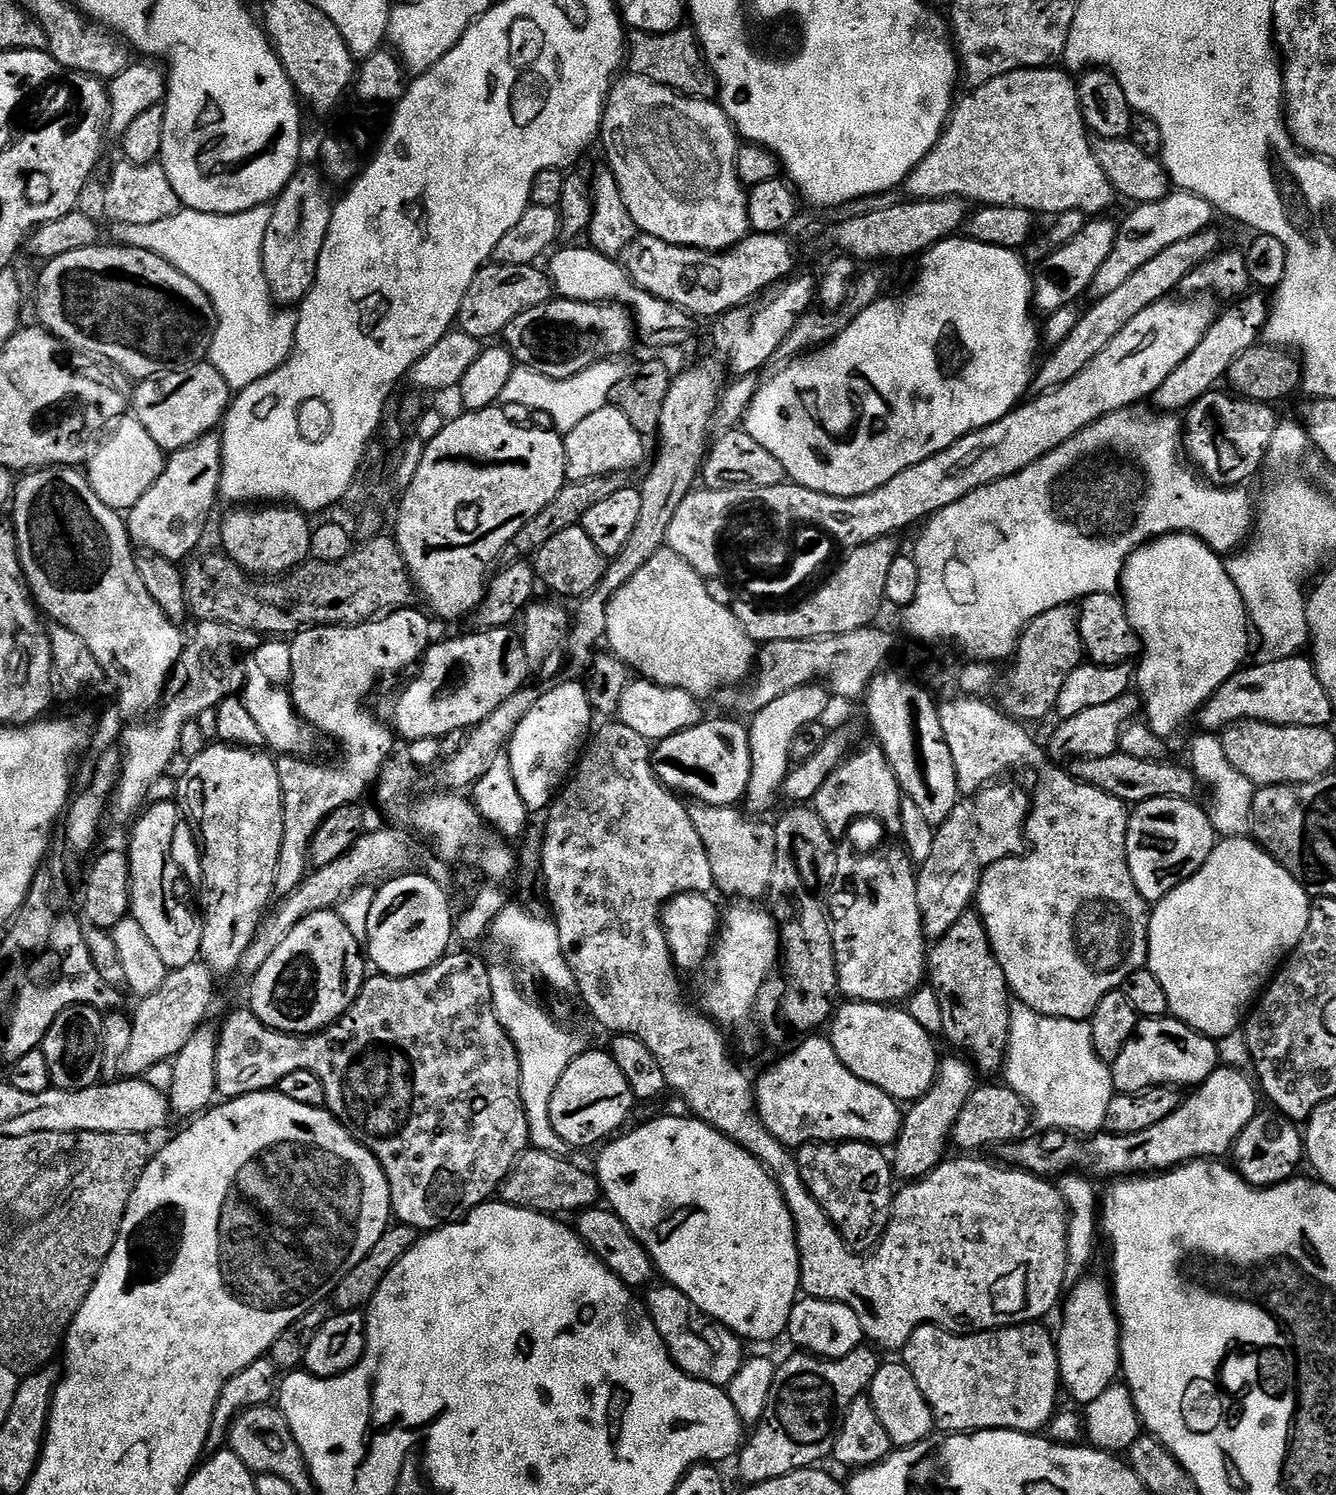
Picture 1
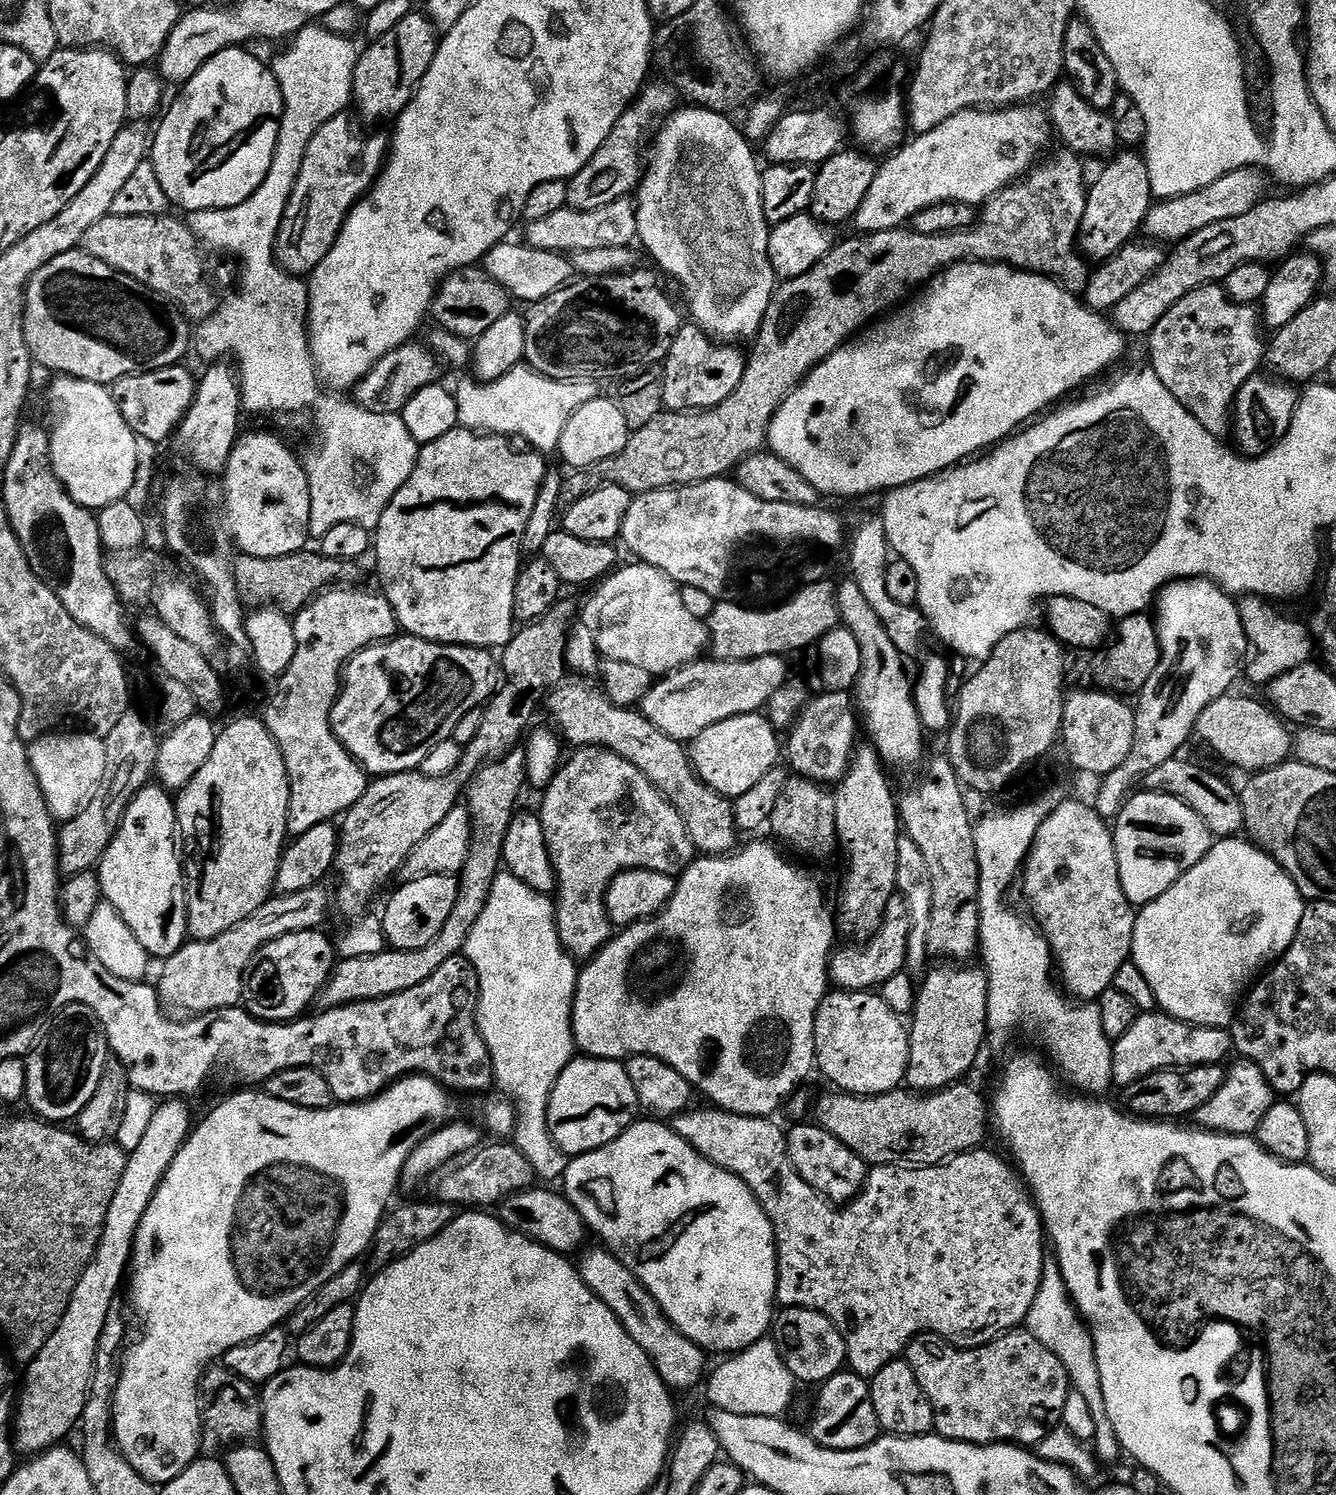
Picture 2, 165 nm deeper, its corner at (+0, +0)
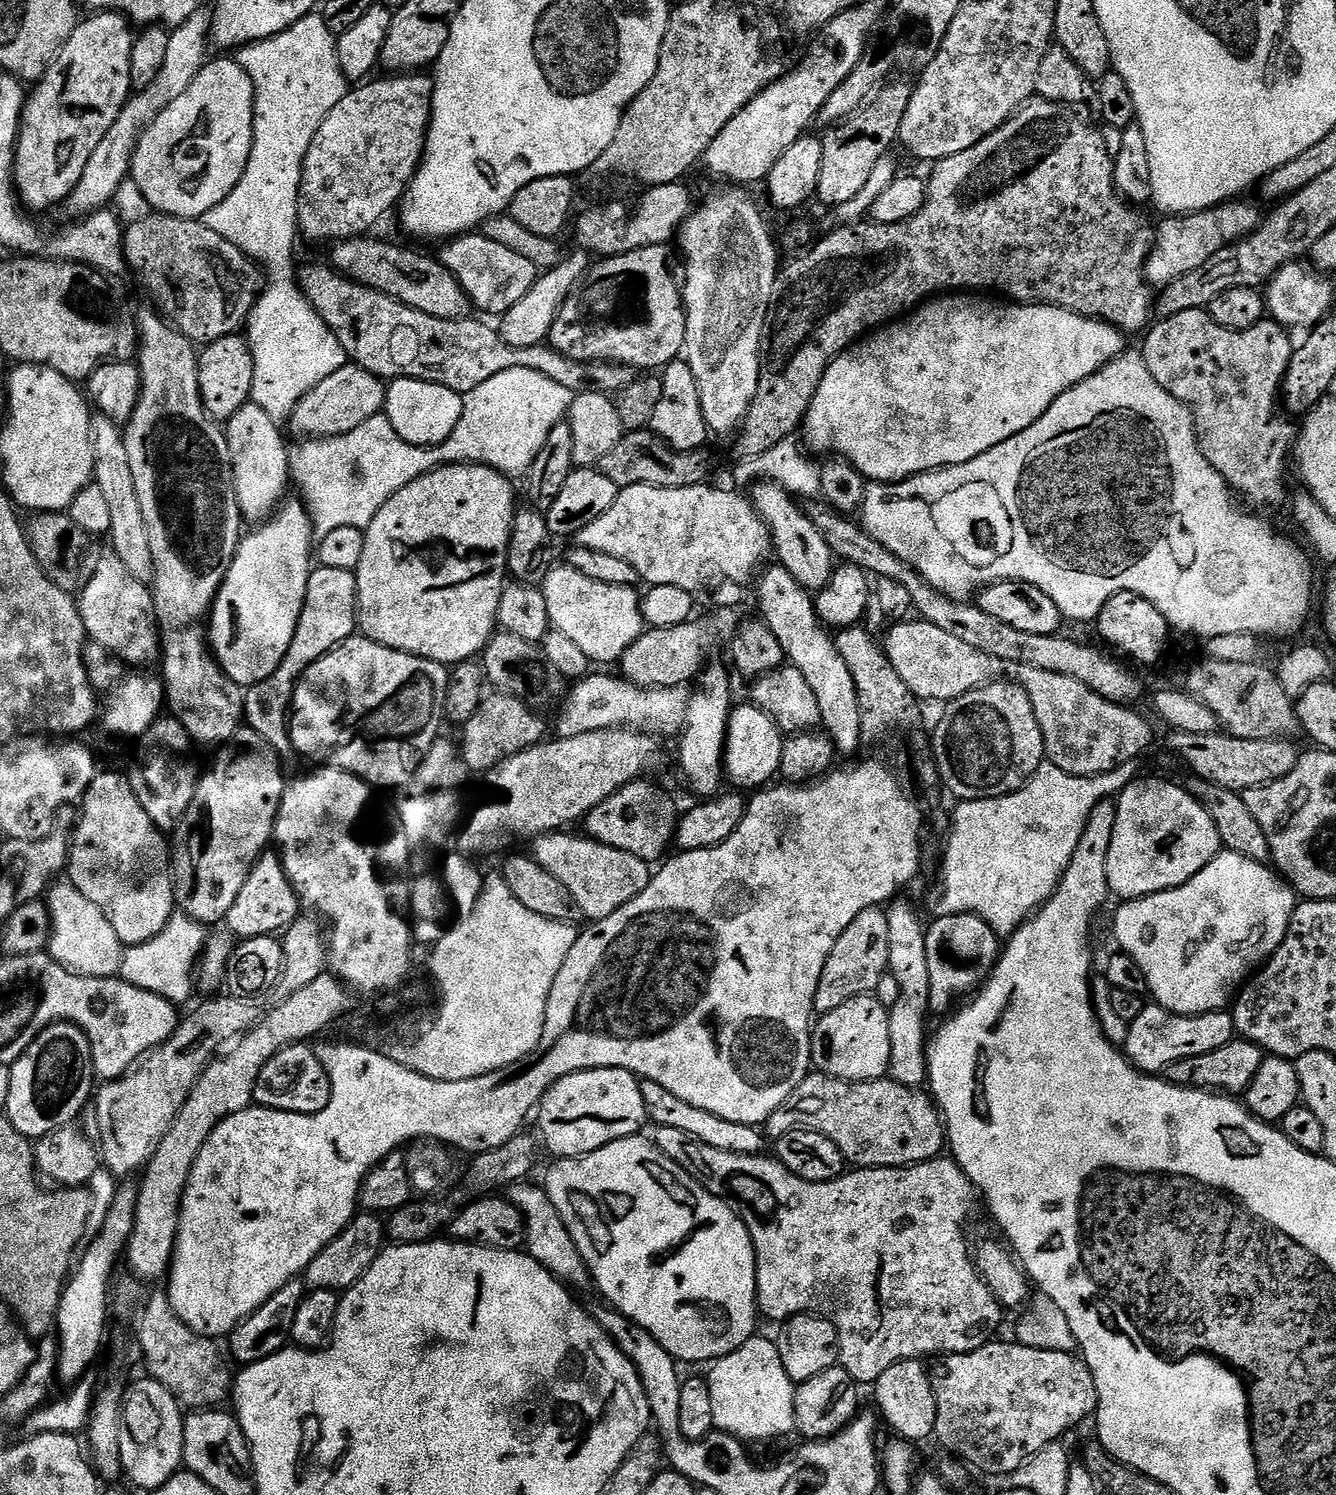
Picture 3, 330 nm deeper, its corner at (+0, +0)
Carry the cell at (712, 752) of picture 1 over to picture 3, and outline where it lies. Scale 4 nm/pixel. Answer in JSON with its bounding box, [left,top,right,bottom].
[723,702,785,790]

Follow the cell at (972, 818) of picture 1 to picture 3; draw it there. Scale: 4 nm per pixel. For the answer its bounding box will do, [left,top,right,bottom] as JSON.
[814,907,890,1014]

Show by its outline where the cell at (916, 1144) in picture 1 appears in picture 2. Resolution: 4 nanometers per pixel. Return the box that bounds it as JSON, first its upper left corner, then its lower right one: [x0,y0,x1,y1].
[906,967,988,1094]

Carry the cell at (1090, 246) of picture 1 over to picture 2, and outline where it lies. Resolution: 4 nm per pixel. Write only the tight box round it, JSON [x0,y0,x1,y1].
[1078,150,1154,264]

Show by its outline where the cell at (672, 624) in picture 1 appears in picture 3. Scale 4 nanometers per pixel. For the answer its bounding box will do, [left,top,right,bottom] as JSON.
[542,566,646,665]

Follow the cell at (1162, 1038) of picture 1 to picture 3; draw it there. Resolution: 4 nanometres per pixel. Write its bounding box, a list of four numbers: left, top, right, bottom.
[1122,1002,1237,1074]

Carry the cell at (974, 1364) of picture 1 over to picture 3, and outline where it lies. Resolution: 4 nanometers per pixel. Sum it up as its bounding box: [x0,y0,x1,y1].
[930,1342,1098,1477]

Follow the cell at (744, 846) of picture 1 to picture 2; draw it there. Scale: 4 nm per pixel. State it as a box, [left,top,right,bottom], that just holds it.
[546,682,737,856]

